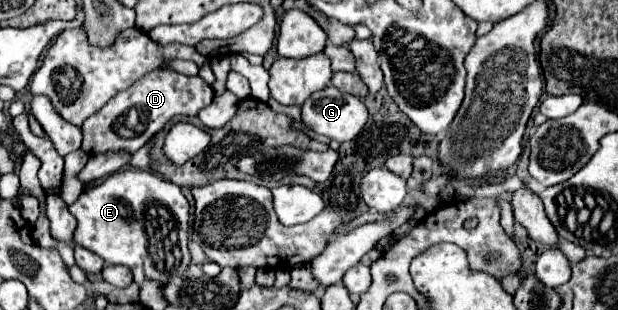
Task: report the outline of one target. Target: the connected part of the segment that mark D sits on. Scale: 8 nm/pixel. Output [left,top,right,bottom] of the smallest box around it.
[81,70,215,154]

